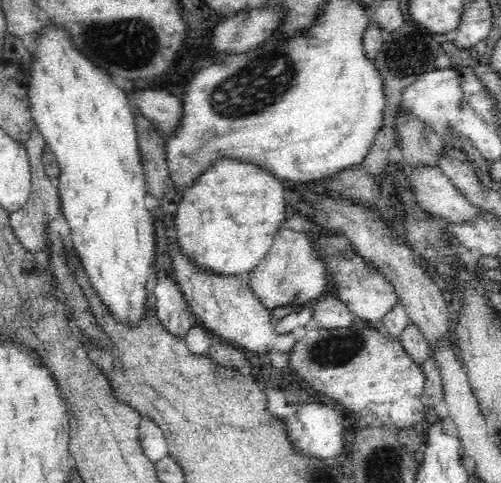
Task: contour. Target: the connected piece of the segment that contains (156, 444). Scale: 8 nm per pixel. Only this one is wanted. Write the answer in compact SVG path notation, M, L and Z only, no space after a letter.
M141 415L138 430L143 453L153 464L169 455L169 446L164 436L164 430L152 417Z

